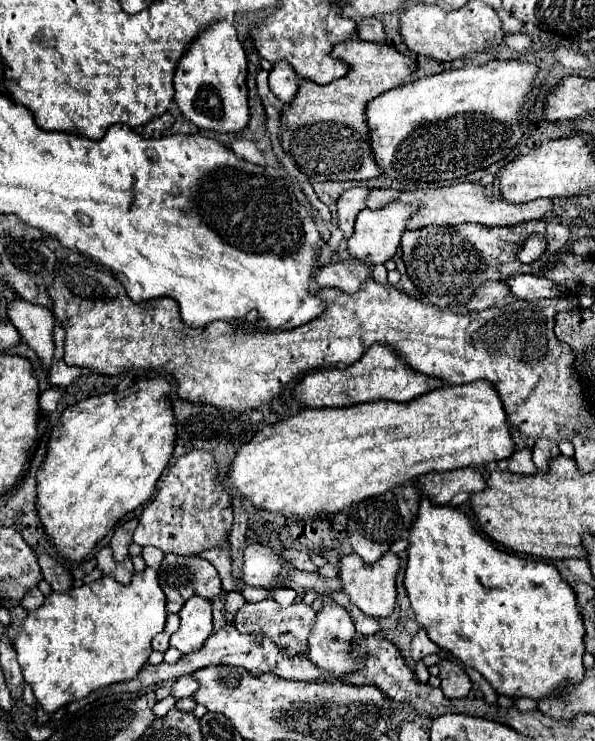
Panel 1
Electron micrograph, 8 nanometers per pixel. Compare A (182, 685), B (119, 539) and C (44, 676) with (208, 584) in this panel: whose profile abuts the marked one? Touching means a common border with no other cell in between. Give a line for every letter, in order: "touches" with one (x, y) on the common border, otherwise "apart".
A: apart
B: apart
C: touches (162, 592)

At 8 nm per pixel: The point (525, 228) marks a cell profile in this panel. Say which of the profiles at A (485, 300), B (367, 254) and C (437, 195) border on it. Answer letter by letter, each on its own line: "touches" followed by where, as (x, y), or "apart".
A: touches (476, 291)
B: touches (400, 238)
C: touches (477, 223)

